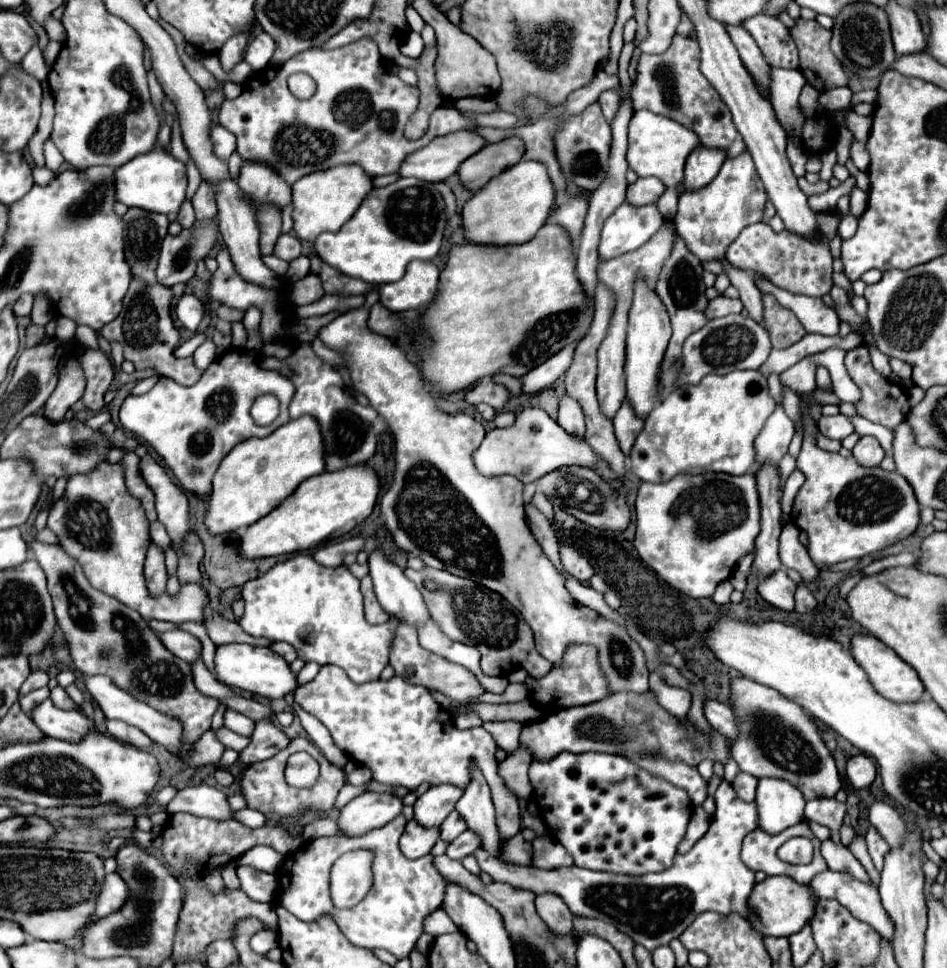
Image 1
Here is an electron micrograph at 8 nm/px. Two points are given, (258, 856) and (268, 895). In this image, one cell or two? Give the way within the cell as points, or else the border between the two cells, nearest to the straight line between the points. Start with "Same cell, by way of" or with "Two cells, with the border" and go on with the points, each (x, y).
Two cells, with the border (236, 866), (249, 866), (253, 869), (265, 873), (276, 874)

